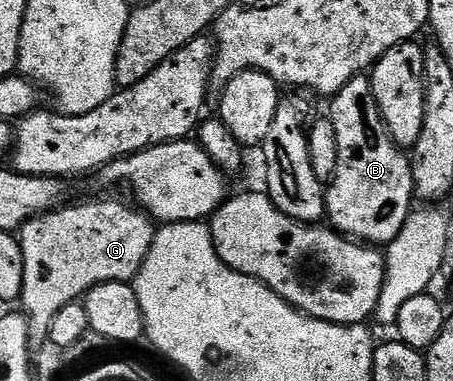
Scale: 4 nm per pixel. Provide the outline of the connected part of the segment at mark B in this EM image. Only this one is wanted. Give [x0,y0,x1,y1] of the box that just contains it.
[325,77,416,247]

